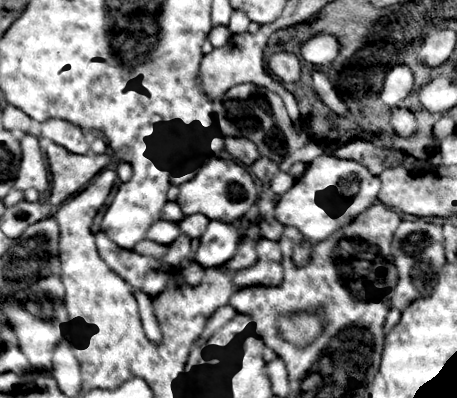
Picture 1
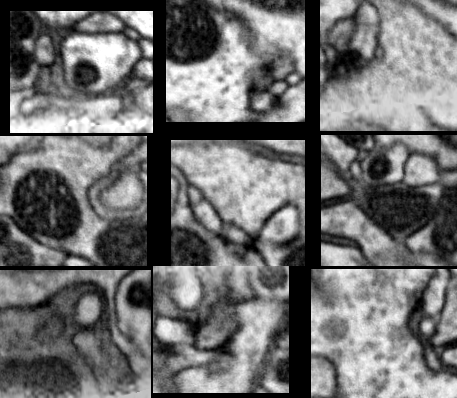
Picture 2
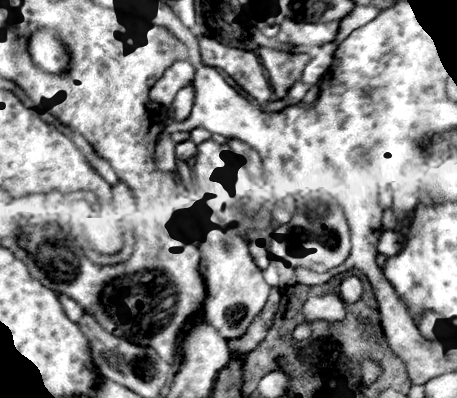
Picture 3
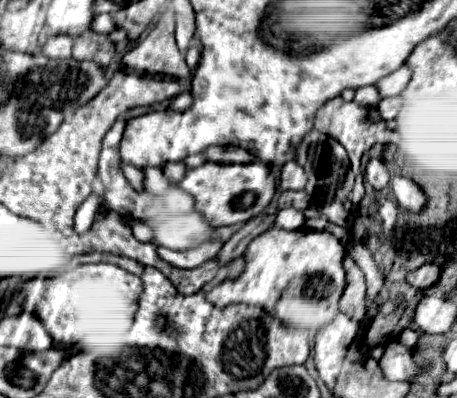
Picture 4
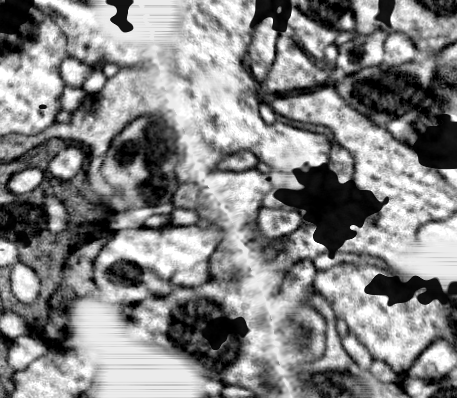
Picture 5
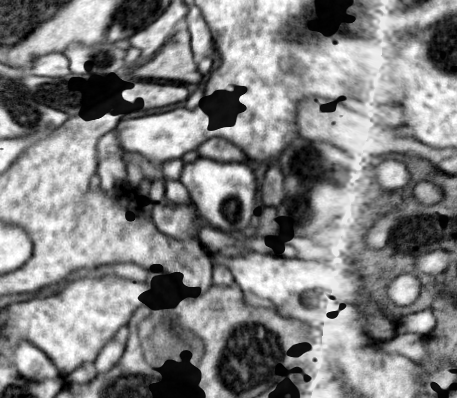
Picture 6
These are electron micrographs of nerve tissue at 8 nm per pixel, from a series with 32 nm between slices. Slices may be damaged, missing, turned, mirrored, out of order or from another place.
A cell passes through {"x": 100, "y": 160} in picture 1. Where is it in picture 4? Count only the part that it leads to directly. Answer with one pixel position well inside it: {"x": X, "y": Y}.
{"x": 158, "y": 54}

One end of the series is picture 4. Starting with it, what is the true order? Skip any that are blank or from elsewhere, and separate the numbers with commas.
4, 1, 5, 6, 2, 3

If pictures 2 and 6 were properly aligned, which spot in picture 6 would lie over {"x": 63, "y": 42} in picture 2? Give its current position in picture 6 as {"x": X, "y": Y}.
{"x": 253, "y": 175}

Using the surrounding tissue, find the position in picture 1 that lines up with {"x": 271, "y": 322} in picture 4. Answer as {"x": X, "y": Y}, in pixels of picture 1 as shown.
{"x": 351, "y": 231}

